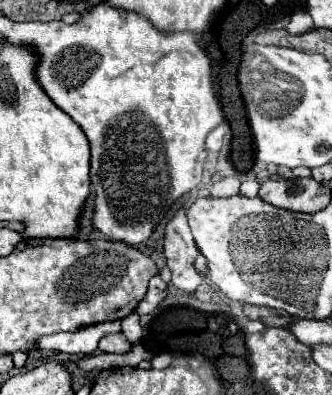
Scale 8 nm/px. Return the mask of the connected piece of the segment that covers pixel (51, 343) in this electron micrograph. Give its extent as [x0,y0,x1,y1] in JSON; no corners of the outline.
[37,320,121,354]

